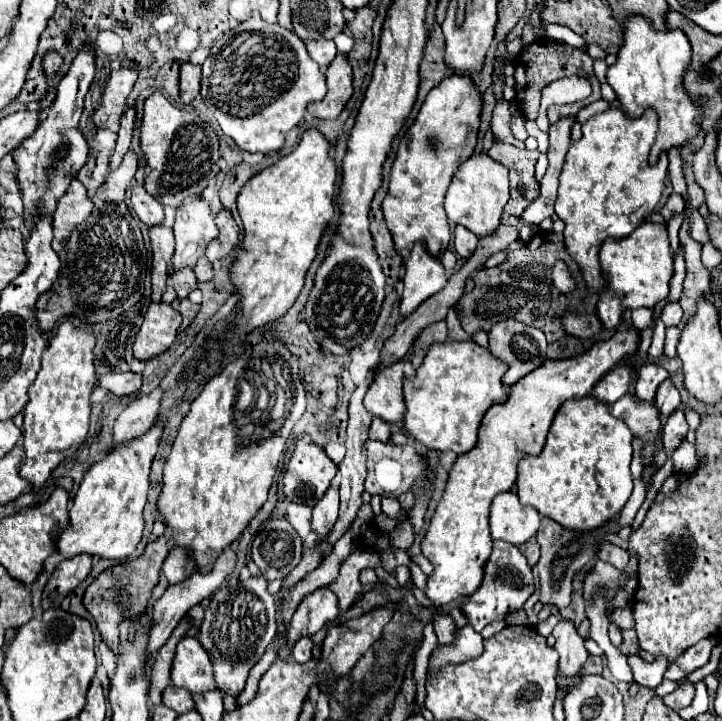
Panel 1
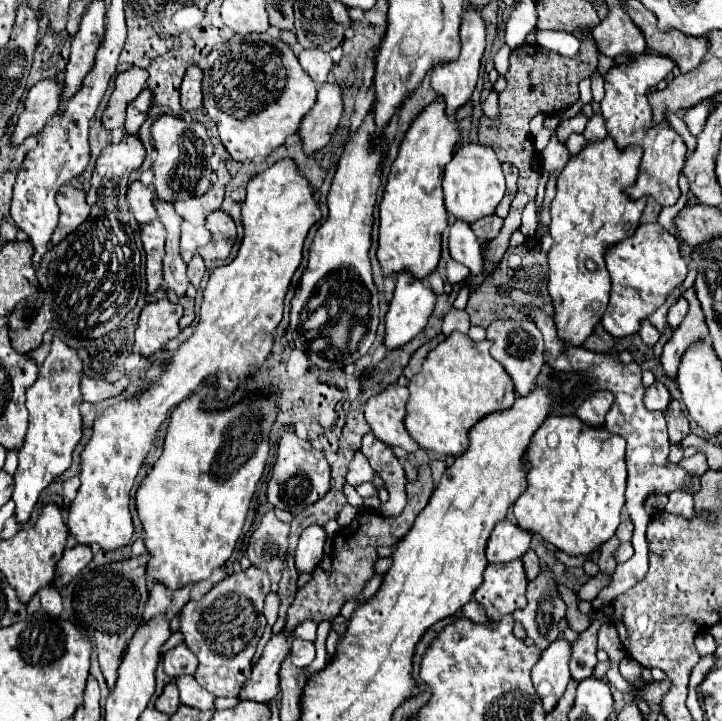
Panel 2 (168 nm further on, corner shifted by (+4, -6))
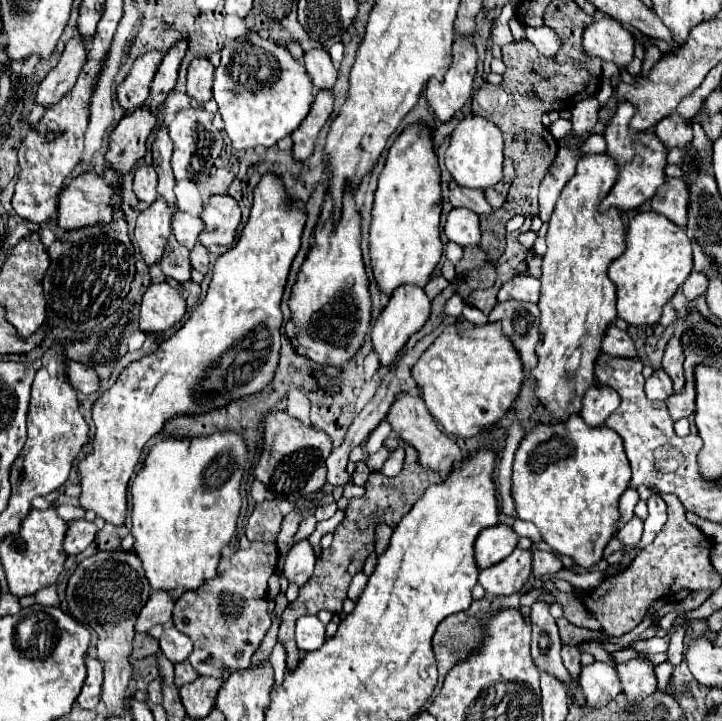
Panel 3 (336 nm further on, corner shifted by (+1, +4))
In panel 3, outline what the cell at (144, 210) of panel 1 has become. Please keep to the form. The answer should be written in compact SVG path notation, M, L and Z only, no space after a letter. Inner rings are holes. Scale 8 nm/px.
M138 166L134 174L134 194L138 200L152 204L158 194L156 194L156 172L152 166Z

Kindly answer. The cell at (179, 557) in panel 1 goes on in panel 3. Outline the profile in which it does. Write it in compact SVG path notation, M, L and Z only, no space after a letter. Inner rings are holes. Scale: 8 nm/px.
M152 592L150 600L146 602L146 606L138 614L134 630L148 632L152 626L170 624L172 622L172 608L174 608L174 600L170 598L170 594L154 594Z

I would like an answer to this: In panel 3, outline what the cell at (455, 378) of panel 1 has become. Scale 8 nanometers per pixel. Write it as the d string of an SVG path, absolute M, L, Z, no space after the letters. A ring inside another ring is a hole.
M462 320L446 326L414 364L412 374L422 388L428 412L446 434L458 438L478 436L484 428L502 420L524 384L520 354L502 332L500 322L478 326Z

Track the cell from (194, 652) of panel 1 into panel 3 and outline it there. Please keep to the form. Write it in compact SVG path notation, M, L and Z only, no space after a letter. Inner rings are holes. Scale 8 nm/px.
M166 626L158 642L160 642L162 654L172 664L186 660L188 654L190 654L190 650L192 650L192 640L186 634L182 634L180 630L176 630L174 626Z

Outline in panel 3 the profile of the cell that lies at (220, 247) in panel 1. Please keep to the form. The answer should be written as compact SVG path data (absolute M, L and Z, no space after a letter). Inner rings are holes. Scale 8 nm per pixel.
M216 194L204 206L200 218L204 220L204 232L200 234L200 242L204 246L210 244L232 244L236 228L240 224L240 206L228 194Z

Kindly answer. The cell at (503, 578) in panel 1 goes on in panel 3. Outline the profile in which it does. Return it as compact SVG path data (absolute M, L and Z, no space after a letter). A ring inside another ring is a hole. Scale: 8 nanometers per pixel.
M516 548L508 558L482 570L478 582L492 596L510 596L518 592L532 574L532 552Z

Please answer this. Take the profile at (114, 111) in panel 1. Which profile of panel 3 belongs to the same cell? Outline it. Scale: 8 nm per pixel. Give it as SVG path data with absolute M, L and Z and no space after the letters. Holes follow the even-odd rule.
M150 50L136 58L128 78L118 86L118 102L122 108L136 110L138 106L144 106L148 94L150 94L150 82L162 62L162 54L158 50Z

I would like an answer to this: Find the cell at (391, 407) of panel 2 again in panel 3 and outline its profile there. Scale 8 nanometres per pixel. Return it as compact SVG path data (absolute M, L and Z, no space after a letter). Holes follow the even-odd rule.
M402 394L398 396L398 400L392 404L386 420L392 424L392 430L400 434L400 438L406 442L406 444L412 444L418 452L418 462L428 468L428 470L436 470L436 472L442 472L442 474L450 474L452 472L452 466L460 460L464 460L464 454L460 450L460 446L456 444L454 438L446 436L436 420L430 416L430 412L426 410L424 406L424 400L420 396L412 396L412 394Z

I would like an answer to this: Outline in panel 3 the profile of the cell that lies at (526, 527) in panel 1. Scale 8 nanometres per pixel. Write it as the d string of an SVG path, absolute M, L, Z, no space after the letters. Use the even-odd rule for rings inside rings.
M496 524L492 528L482 530L474 542L474 558L478 570L502 562L516 548L516 542L518 542L518 534L512 532L510 526Z

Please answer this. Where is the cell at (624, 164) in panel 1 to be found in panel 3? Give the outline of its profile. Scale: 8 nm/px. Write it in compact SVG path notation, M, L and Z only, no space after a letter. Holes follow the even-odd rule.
M608 154L584 156L576 164L572 180L564 186L548 224L548 252L542 258L542 288L538 300L542 314L538 326L540 342L536 346L538 364L528 372L528 382L534 384L536 400L554 416L552 424L562 422L562 412L566 412L572 394L576 394L574 410L580 412L584 390L598 386L594 362L602 354L606 328L616 320L616 288L608 278L608 264L626 250L626 226L622 224L620 210L598 210L600 202L610 192L610 186L614 186L616 176L618 166L612 164ZM576 348L582 348L582 358L576 380L570 382L564 376L564 366Z

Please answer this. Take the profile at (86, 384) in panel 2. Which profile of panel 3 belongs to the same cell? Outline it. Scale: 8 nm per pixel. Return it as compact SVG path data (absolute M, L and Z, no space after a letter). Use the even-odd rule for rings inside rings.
M70 360L66 364L66 378L68 378L70 386L74 386L82 394L94 394L100 388L98 374L90 366L84 366L80 362Z

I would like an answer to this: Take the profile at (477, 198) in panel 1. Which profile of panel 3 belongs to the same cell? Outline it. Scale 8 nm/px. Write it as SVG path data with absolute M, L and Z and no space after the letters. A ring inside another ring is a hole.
M468 114L462 116L450 136L450 146L444 154L444 164L450 170L452 178L468 188L490 188L498 182L498 178L502 178L502 132L500 128L486 120L484 116L476 116L476 114Z

